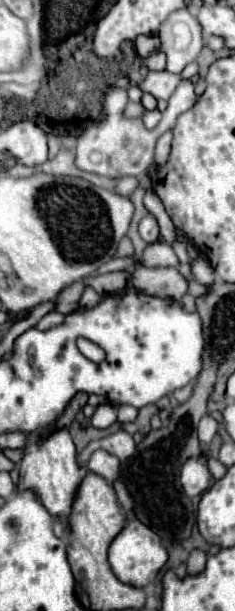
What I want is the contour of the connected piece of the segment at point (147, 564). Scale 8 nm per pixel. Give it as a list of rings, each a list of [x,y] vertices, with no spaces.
[[[117,480],[115,484],[115,490],[117,490],[117,498],[119,498],[119,504],[123,506],[125,510],[125,526],[123,530],[113,538],[113,542],[109,544],[109,552],[107,552],[107,558],[109,558],[109,564],[111,564],[111,570],[113,574],[123,582],[123,584],[129,584],[129,586],[135,586],[135,588],[145,588],[147,584],[151,584],[155,580],[155,576],[159,574],[159,570],[167,564],[169,560],[169,554],[167,554],[167,548],[163,546],[161,542],[161,536],[155,534],[149,526],[145,526],[143,522],[137,520],[135,516],[135,500],[133,496],[129,494],[127,490],[127,484]]]

